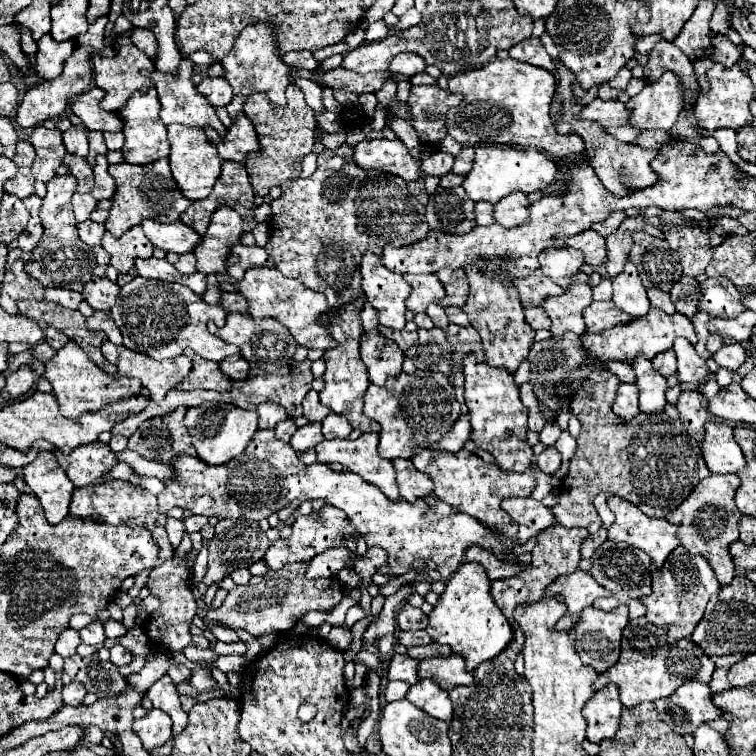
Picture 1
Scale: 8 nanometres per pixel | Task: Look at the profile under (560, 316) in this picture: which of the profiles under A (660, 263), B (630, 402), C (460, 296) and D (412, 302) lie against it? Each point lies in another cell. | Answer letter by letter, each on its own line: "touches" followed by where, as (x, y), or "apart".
A: apart
B: apart
C: apart
D: apart

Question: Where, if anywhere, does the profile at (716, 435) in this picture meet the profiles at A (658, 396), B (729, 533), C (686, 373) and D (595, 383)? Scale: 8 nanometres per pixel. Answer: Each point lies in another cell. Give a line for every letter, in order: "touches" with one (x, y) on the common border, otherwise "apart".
A: apart
B: touches (724, 473)
C: apart
D: touches (703, 459)

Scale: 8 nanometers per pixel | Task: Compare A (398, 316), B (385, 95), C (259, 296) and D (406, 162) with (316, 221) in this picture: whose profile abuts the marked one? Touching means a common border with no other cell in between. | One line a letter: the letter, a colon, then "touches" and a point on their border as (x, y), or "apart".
A: touches (361, 274)
B: apart
C: touches (304, 284)
D: touches (376, 169)

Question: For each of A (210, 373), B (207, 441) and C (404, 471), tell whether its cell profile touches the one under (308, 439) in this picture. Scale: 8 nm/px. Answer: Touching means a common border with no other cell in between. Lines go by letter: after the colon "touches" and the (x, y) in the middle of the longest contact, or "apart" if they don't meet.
A: apart
B: apart
C: apart

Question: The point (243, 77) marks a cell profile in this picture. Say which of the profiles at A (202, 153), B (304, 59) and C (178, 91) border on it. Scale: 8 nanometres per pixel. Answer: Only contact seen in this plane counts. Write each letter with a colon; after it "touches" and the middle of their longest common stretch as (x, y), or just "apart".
A: apart
B: touches (286, 63)
C: apart

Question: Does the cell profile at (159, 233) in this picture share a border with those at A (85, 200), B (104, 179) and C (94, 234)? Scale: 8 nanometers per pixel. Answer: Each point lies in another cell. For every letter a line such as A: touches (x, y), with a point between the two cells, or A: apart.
A: apart
B: apart
C: apart

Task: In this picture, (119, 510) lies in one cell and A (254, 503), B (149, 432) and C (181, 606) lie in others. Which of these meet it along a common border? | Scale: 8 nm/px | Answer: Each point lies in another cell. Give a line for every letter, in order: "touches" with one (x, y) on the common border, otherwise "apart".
A: touches (158, 506)
B: apart
C: touches (168, 558)

